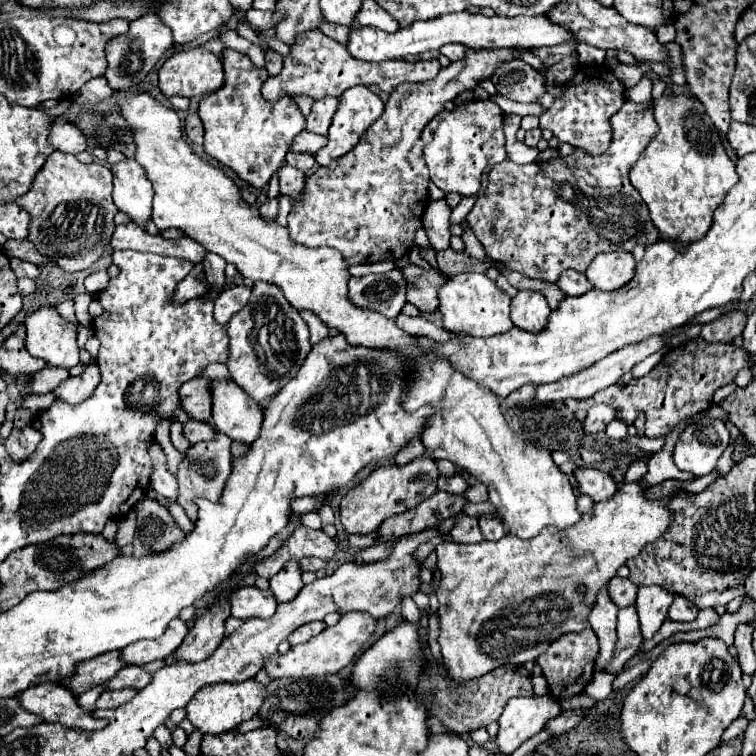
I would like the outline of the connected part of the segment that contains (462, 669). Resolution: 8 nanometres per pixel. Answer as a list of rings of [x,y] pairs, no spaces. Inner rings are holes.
[[[638,481],[622,485],[612,499],[596,503],[592,515],[582,515],[580,523],[562,531],[562,535],[558,535],[558,531],[550,535],[550,529],[544,529],[532,539],[504,535],[500,541],[482,541],[476,545],[460,545],[454,541],[436,545],[434,551],[442,573],[436,591],[440,603],[438,645],[452,679],[462,683],[466,679],[482,677],[504,663],[536,661],[536,657],[560,635],[582,631],[588,625],[588,613],[596,603],[598,591],[616,575],[616,569],[622,567],[626,559],[636,557],[646,543],[656,541],[672,523],[672,513],[666,509],[670,499],[662,497],[646,501],[644,491],[646,489]],[[578,587],[584,587],[586,593],[582,595]]]

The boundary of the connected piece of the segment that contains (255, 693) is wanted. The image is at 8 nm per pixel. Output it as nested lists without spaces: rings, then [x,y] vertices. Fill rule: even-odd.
[[[248,679],[244,683],[220,683],[212,687],[204,687],[204,691],[198,691],[188,703],[188,719],[194,727],[198,727],[202,733],[208,735],[220,735],[226,731],[232,731],[242,721],[250,719],[254,713],[260,711],[260,703],[264,703],[264,685],[256,679]]]

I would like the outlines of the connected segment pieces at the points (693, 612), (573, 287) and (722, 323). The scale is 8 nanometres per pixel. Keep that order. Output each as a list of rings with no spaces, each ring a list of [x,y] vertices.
[[[676,597],[668,611],[668,619],[682,621],[682,623],[692,623],[696,619],[696,615],[698,615],[698,607],[684,597]]]
[[[564,271],[556,283],[566,295],[572,295],[572,297],[578,297],[578,295],[584,295],[584,291],[592,289],[592,283],[586,279],[586,275],[578,273],[578,271]]]
[[[732,311],[730,315],[724,315],[704,325],[700,337],[704,337],[708,343],[732,343],[732,339],[742,333],[744,325],[746,325],[746,313]]]

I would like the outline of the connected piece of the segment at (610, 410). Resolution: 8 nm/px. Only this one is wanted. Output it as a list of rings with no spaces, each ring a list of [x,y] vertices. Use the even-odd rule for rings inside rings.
[[[594,405],[592,409],[588,409],[588,417],[584,421],[584,431],[598,435],[606,429],[606,425],[610,421],[616,419],[616,407],[608,407],[608,405]]]

